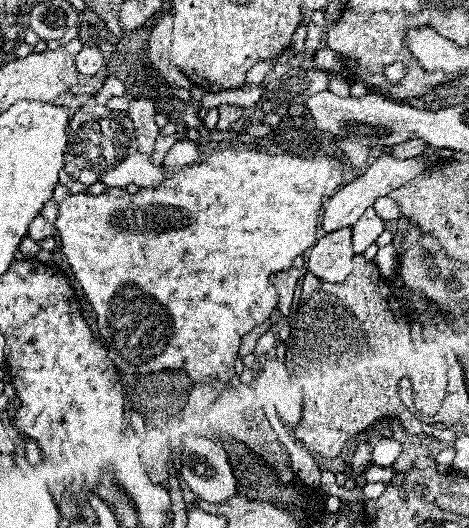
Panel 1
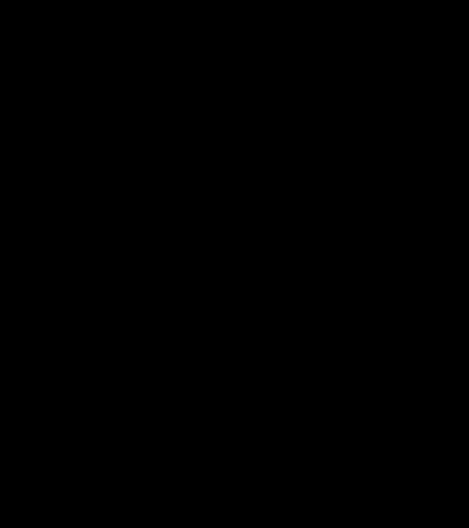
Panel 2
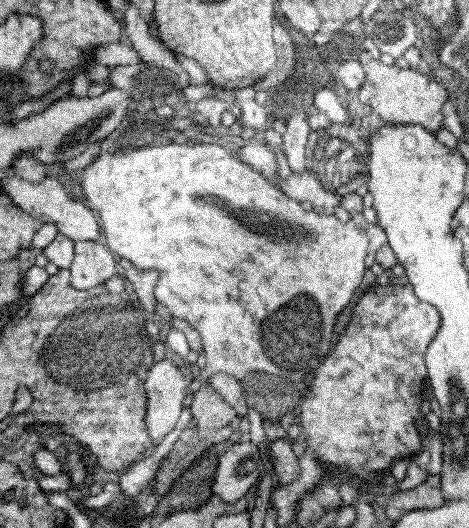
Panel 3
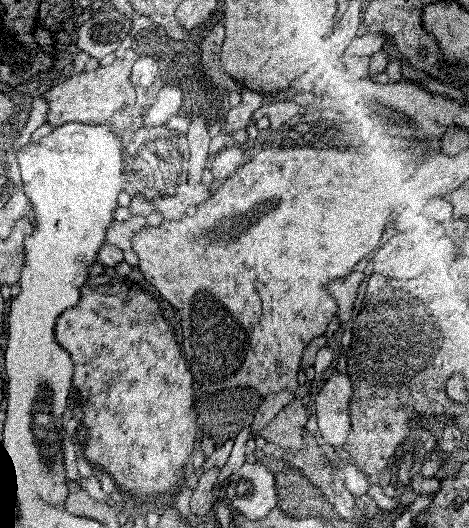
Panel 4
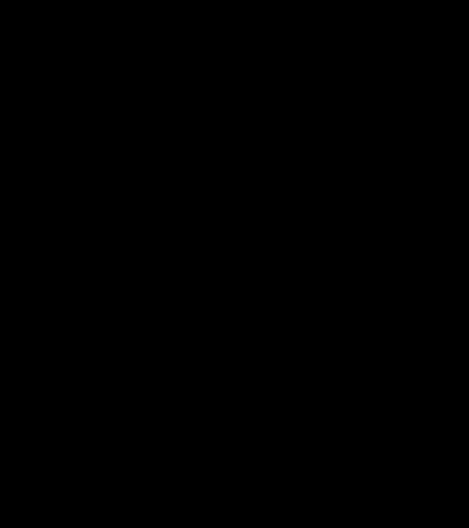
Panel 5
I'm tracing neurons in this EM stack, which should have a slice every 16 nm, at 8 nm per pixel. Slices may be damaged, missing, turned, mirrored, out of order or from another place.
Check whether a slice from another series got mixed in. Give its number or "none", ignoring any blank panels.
none

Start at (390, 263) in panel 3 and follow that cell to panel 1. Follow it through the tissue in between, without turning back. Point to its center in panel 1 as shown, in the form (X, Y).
(41, 229)

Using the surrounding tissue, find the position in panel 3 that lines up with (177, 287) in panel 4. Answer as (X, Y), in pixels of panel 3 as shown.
(333, 291)

